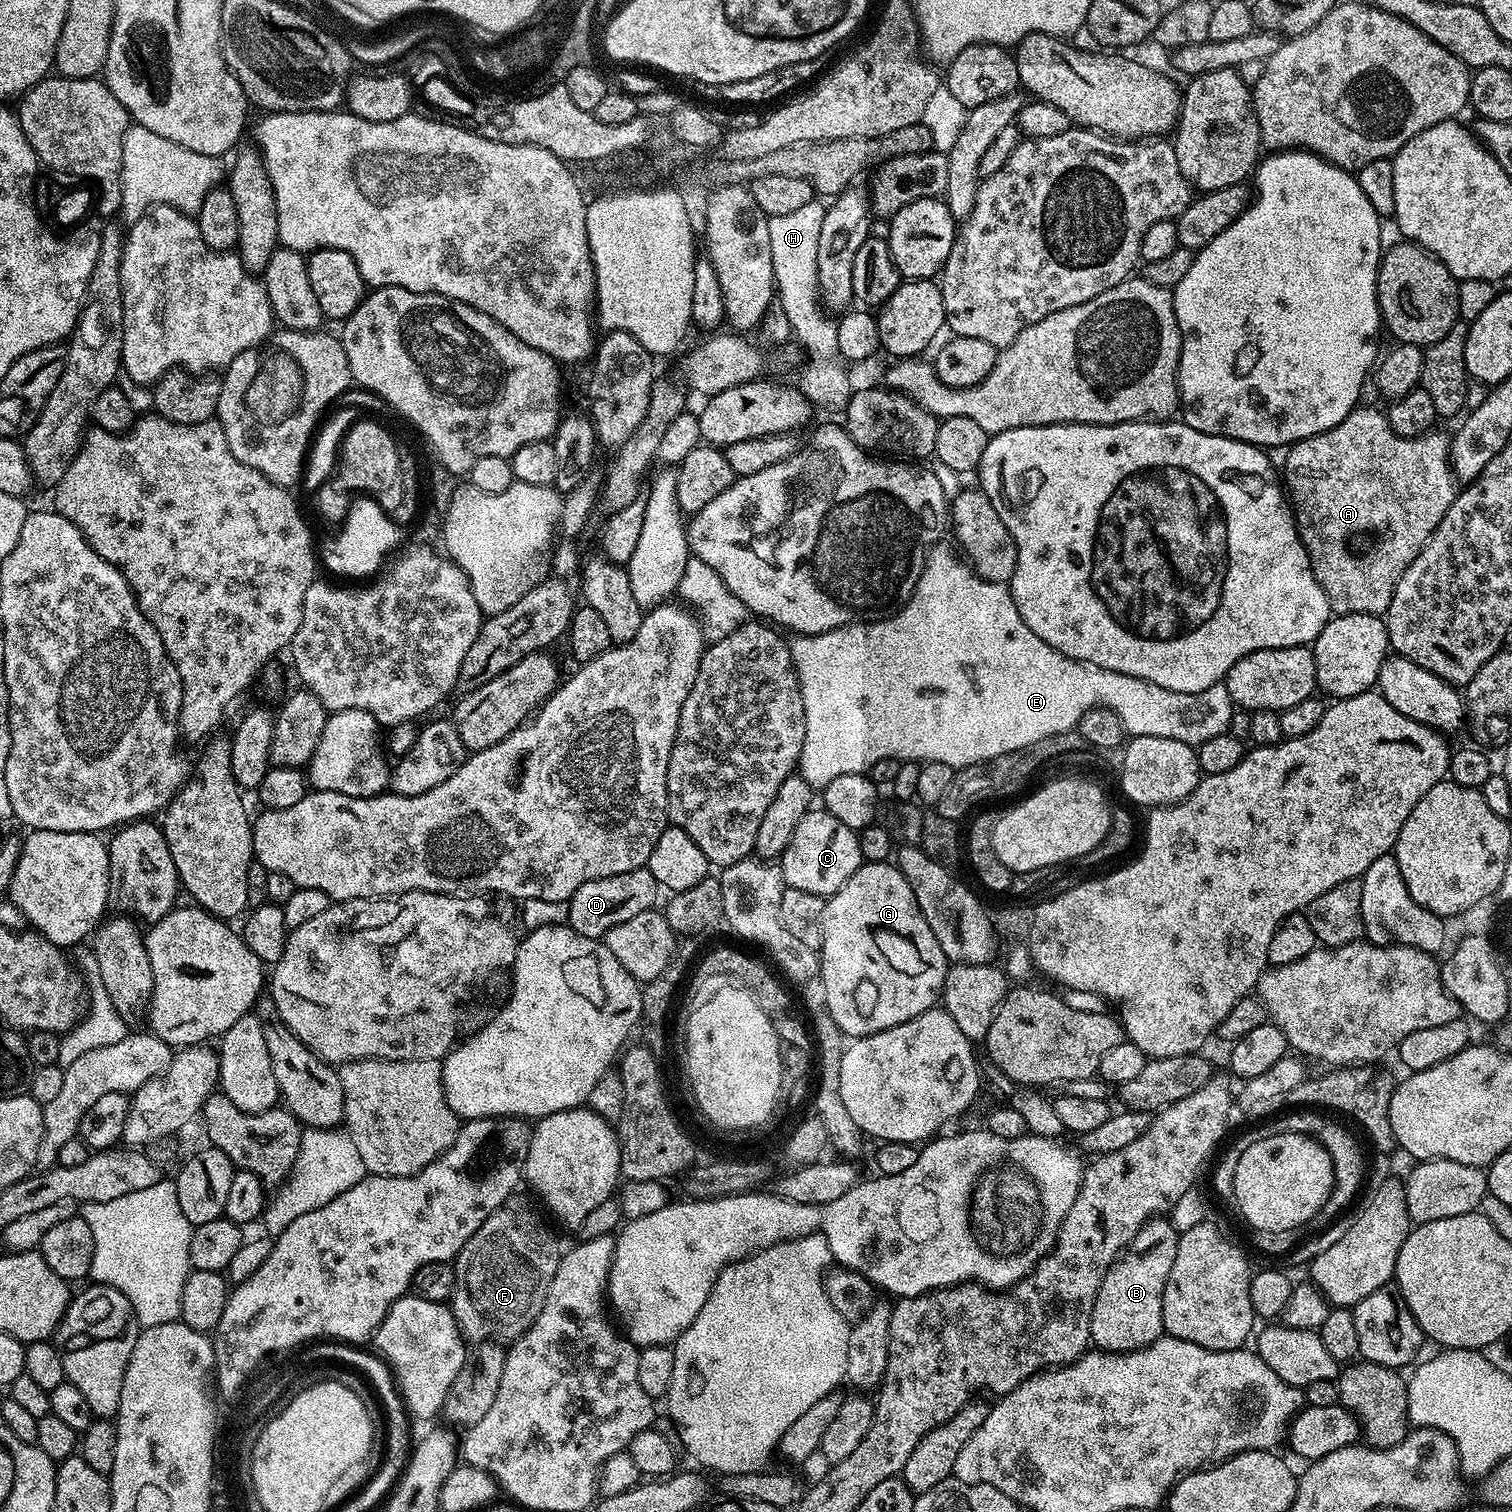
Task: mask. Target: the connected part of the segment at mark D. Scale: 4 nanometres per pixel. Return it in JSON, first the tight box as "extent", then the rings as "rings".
{"extent":[566,866,658,940],"rings":[[[646,866],[635,868],[626,874],[614,874],[610,878],[582,882],[582,886],[578,886],[578,890],[574,890],[572,897],[566,902],[567,927],[591,940],[600,940],[611,927],[627,922],[641,912],[651,909],[656,904],[656,892],[658,885]]]}

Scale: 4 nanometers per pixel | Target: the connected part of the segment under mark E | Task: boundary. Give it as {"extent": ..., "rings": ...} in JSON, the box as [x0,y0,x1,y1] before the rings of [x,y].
{"extent":[790,542,1234,790],"rings":[[[937,542],[937,544],[930,549],[928,557],[924,559],[924,569],[922,574],[918,578],[916,588],[912,592],[912,597],[907,600],[905,604],[899,605],[898,611],[887,616],[884,620],[874,620],[871,624],[847,624],[841,628],[835,628],[829,632],[823,632],[817,636],[802,636],[797,635],[796,641],[791,641],[790,649],[792,651],[792,667],[794,669],[794,675],[797,685],[800,690],[800,697],[802,698],[802,710],[804,711],[804,741],[802,742],[802,750],[800,751],[800,763],[798,765],[798,775],[800,775],[806,783],[812,785],[813,789],[823,790],[827,784],[834,782],[834,778],[838,778],[842,774],[858,774],[859,772],[867,773],[874,766],[874,762],[882,762],[882,758],[894,758],[901,762],[927,762],[933,764],[934,762],[942,762],[946,766],[950,766],[953,770],[959,770],[961,768],[968,768],[972,764],[981,764],[984,760],[993,760],[998,758],[1002,754],[1010,754],[1014,750],[1022,750],[1026,746],[1030,746],[1034,742],[1042,742],[1042,738],[1050,738],[1051,736],[1057,736],[1063,732],[1071,732],[1079,725],[1082,714],[1086,714],[1090,710],[1095,708],[1105,708],[1106,710],[1114,710],[1118,714],[1118,718],[1122,718],[1122,726],[1125,733],[1129,737],[1134,736],[1153,736],[1154,738],[1174,738],[1178,742],[1186,742],[1187,744],[1198,746],[1202,742],[1206,742],[1206,738],[1218,738],[1218,734],[1227,732],[1230,726],[1230,718],[1234,711],[1234,705],[1230,694],[1228,693],[1228,687],[1222,682],[1210,686],[1206,690],[1202,690],[1198,694],[1182,694],[1181,692],[1175,692],[1174,690],[1166,690],[1162,686],[1154,686],[1150,682],[1146,682],[1142,678],[1130,678],[1130,674],[1118,674],[1114,670],[1106,670],[1105,668],[1099,668],[1093,664],[1083,664],[1080,660],[1071,660],[1066,654],[1062,654],[1058,650],[1054,650],[1052,646],[1046,642],[1042,642],[1042,638],[1038,638],[1038,634],[1034,634],[1026,622],[1022,622],[1022,616],[1018,614],[1018,606],[1014,606],[1014,598],[1011,591],[1004,584],[992,584],[990,581],[982,579],[980,576],[973,572],[973,569],[969,567],[967,563],[959,555],[955,556],[950,549],[944,545],[944,542]]]}

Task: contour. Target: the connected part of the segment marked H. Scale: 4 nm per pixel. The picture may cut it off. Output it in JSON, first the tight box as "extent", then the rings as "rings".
{"extent":[769,200,854,408],"rings":[[[818,200],[802,206],[801,209],[794,210],[793,213],[782,214],[769,217],[770,226],[770,252],[771,261],[774,265],[776,282],[776,298],[781,302],[792,328],[792,336],[801,346],[801,349],[808,354],[809,359],[803,366],[796,387],[803,394],[808,402],[815,407],[827,408],[833,402],[842,398],[847,398],[854,391],[854,384],[851,384],[847,372],[844,370],[845,363],[838,350],[837,326],[825,315],[827,313],[820,307],[819,288],[817,286],[817,252],[819,231],[822,228],[822,218],[824,217],[825,205]]]}

